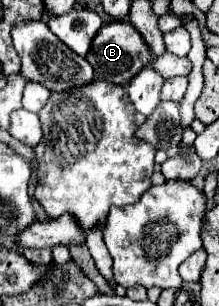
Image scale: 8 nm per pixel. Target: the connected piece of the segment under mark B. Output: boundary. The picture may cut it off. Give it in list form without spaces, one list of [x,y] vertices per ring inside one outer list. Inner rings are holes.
[[[110,21],[102,25],[96,33],[96,39],[92,41],[90,53],[86,53],[86,61],[94,67],[96,79],[104,79],[118,85],[128,85],[140,69],[150,65],[150,57],[152,55],[146,49],[140,33],[136,33],[132,23],[128,21]]]

